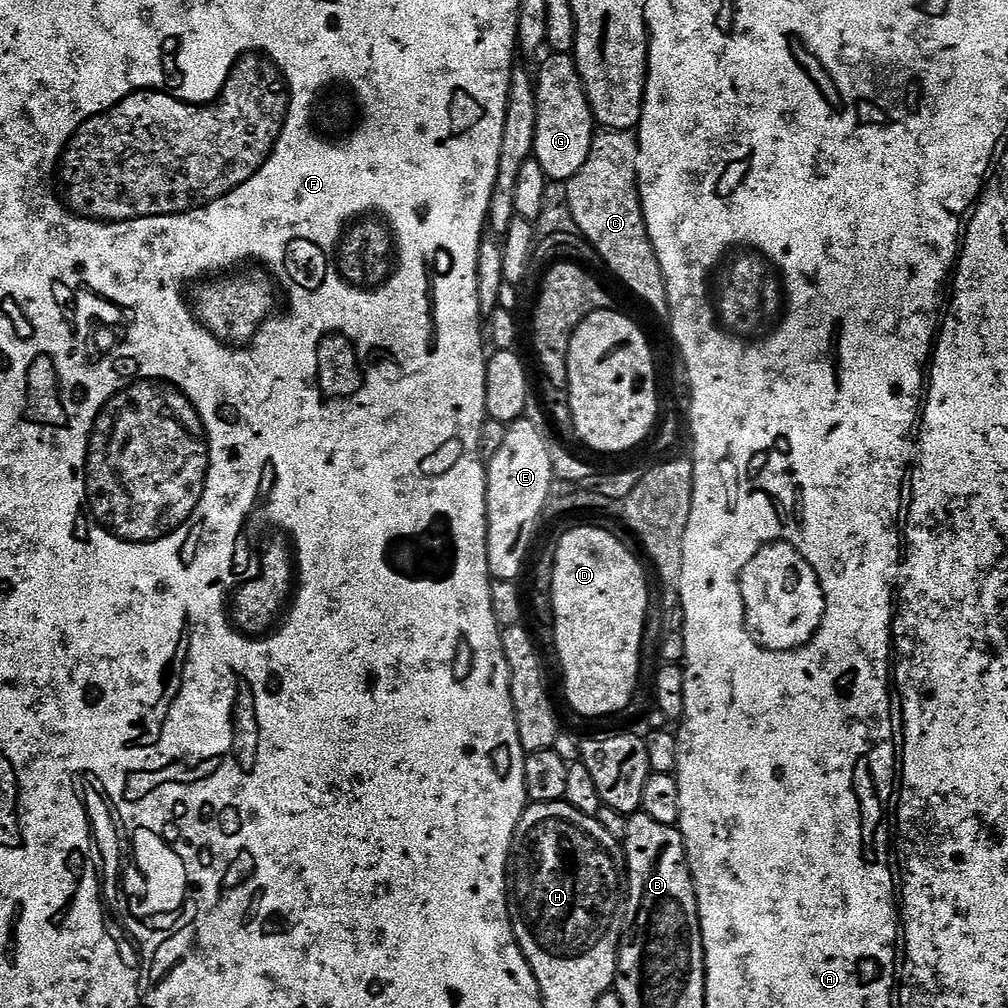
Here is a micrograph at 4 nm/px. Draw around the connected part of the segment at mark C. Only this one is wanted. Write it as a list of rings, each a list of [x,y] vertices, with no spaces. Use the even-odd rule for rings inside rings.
[[[600,130],[593,135],[590,154],[586,166],[578,170],[573,180],[566,184],[566,203],[571,223],[576,223],[579,235],[591,244],[596,251],[599,263],[604,263],[646,307],[657,312],[661,318],[668,314],[668,295],[666,294],[666,278],[662,274],[662,266],[658,266],[658,258],[654,246],[650,242],[648,227],[644,221],[644,211],[640,201],[640,185],[636,178],[636,161],[638,159],[638,136],[635,131]]]

